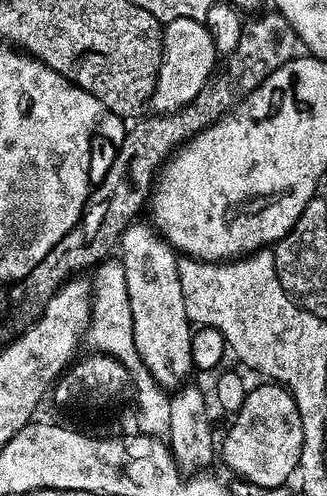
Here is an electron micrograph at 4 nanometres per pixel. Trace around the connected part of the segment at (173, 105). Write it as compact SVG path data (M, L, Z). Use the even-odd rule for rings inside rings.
M180 18L167 24L164 30L164 64L150 104L151 110L164 115L160 117L172 117L182 108L190 106L213 78L217 70L216 59L218 60L216 45L203 22L197 19Z

